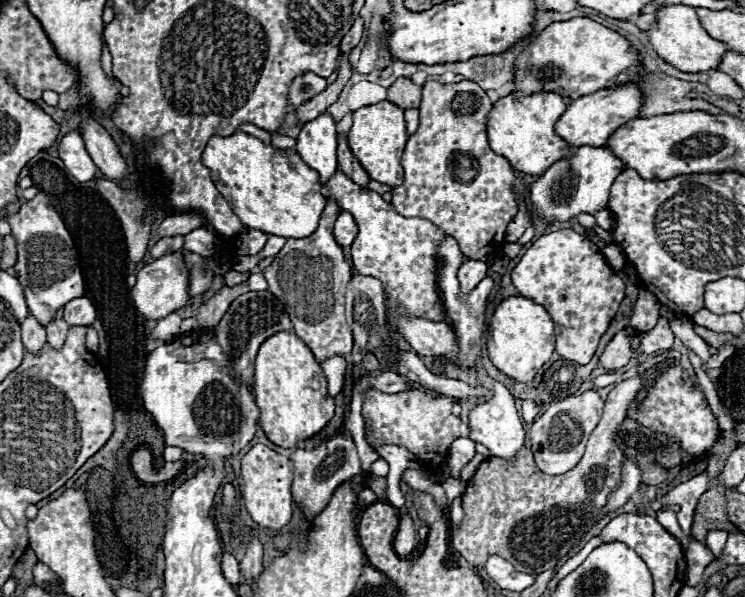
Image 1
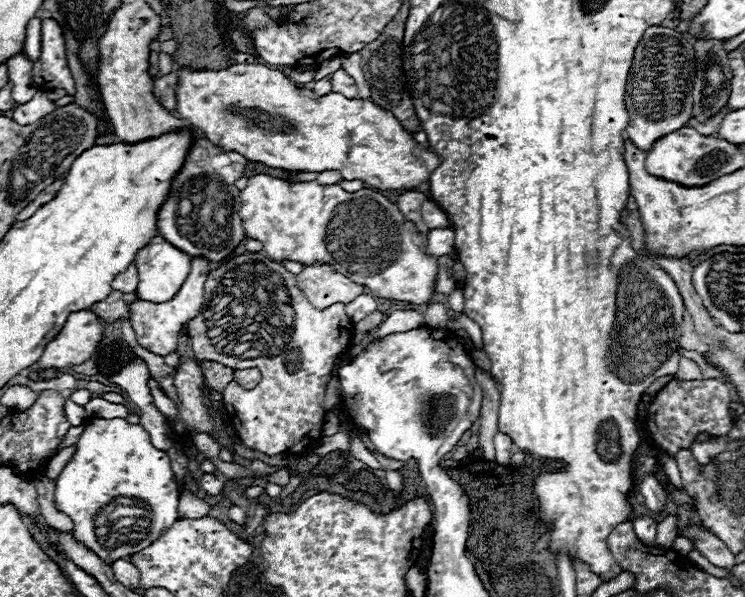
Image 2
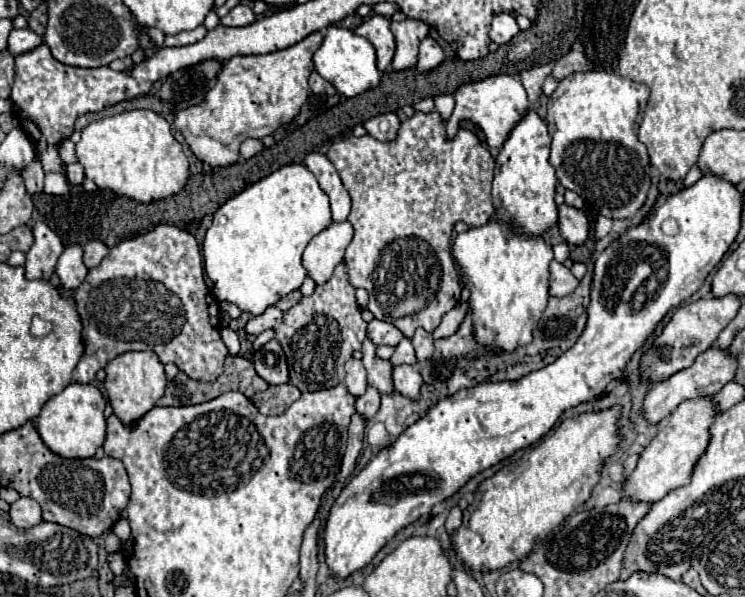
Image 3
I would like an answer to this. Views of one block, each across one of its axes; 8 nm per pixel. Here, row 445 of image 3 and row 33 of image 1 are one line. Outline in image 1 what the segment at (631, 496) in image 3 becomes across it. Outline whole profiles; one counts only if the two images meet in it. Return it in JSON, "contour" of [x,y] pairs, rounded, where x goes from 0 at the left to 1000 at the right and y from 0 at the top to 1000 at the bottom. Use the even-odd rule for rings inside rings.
{"contour":[[[915,7],[891,10],[883,20],[883,40],[870,50],[870,60],[872,60],[872,70],[875,70],[878,84],[883,87],[883,94],[889,94],[894,104],[899,104],[902,111],[907,111],[923,124],[961,117],[969,94],[977,87],[977,77],[972,70],[964,70],[956,60],[950,60],[950,54],[942,47],[942,40],[937,34],[934,17],[915,10]]]}

